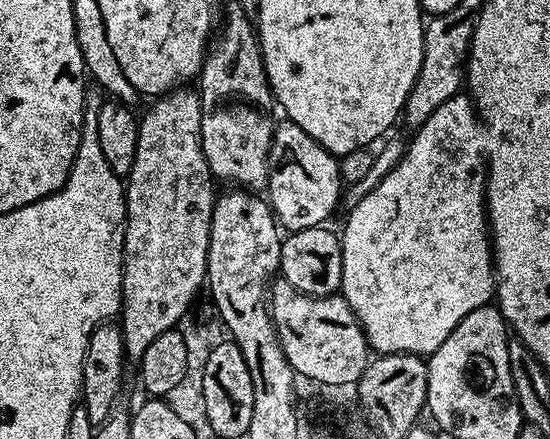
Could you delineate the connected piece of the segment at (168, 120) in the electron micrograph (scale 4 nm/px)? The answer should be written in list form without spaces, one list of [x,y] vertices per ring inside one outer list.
[[[177,87],[170,93],[165,93],[151,102],[152,106],[145,111],[144,117],[139,118],[138,124],[138,151],[134,151],[134,167],[126,178],[126,220],[124,223],[124,278],[120,288],[120,312],[119,316],[124,317],[122,332],[124,335],[124,356],[129,362],[139,363],[142,355],[146,355],[146,347],[158,339],[166,331],[177,328],[180,320],[188,313],[192,300],[196,297],[200,285],[205,284],[207,271],[207,251],[211,235],[211,215],[214,202],[214,178],[210,167],[206,163],[206,155],[202,151],[202,139],[200,138],[200,124],[202,123],[202,107],[200,106],[200,95],[195,88]]]

